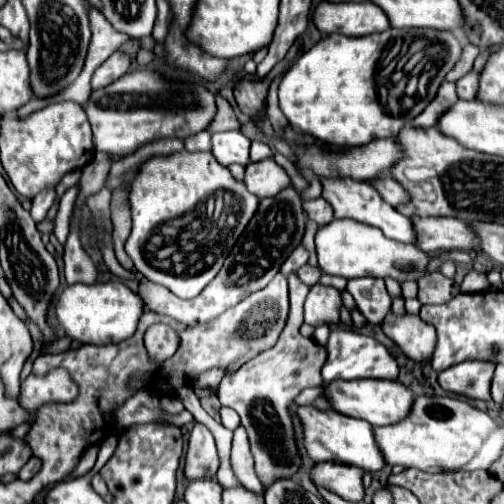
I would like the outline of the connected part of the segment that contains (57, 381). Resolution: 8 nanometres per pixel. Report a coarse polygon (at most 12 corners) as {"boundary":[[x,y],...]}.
{"boundary":[[67,370],[21,382],[23,406],[71,402],[77,384]]}

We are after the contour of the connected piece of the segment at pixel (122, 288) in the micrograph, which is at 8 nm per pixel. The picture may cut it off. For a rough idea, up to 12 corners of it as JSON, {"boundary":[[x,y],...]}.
{"boundary":[[121,280],[75,284],[57,298],[83,344],[131,338],[143,300]]}

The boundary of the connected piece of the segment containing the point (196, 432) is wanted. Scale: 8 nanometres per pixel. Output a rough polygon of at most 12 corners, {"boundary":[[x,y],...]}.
{"boundary":[[196,423],[190,432],[183,474],[211,478],[219,456],[213,434]]}

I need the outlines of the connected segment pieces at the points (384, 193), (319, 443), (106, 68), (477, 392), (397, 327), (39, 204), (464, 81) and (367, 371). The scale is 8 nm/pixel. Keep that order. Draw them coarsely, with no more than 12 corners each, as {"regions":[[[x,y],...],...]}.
{"regions":[[[391,176],[369,182],[381,198],[397,206],[407,202],[407,192]],[[299,406],[313,462],[385,466],[371,424]],[[115,50],[93,74],[93,90],[109,86],[131,68],[131,56]],[[461,362],[439,372],[443,390],[491,400],[493,362]],[[389,314],[383,332],[415,362],[431,362],[435,328]],[[55,188],[33,198],[31,216],[41,222],[57,198]],[[471,70],[457,80],[457,94],[473,100],[479,90],[479,72]],[[333,330],[323,380],[397,380],[375,338]]]}

